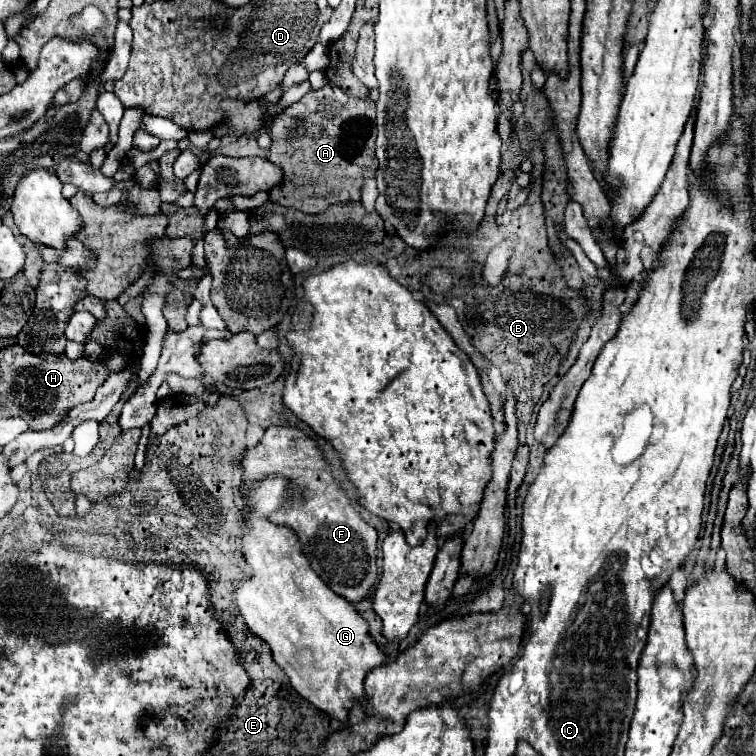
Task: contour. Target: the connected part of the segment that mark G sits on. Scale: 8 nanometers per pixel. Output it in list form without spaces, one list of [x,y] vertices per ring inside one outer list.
[[[267,475],[243,497],[247,515],[241,519],[241,547],[253,575],[239,581],[235,603],[251,633],[261,637],[273,653],[273,661],[287,673],[291,687],[317,709],[347,721],[353,699],[363,699],[363,679],[367,671],[385,661],[383,651],[369,635],[367,621],[355,607],[333,593],[311,569],[303,543],[287,525],[269,521],[269,513],[289,501],[289,481]]]

